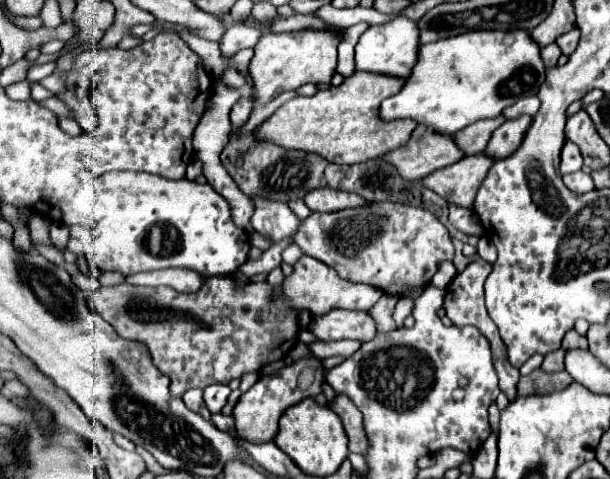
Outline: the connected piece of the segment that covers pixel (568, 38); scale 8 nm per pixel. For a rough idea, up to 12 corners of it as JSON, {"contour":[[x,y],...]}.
{"contour":[[579,30],[559,36],[555,44],[561,48],[563,54],[575,50],[579,40]]}

